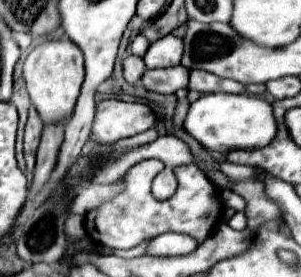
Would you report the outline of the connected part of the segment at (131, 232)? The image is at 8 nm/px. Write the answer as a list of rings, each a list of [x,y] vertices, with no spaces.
[[[146,159],[136,163],[124,177],[126,189],[110,203],[104,203],[102,207],[86,215],[86,231],[94,243],[128,249],[166,231],[190,235],[198,241],[198,245],[204,239],[208,239],[208,235],[214,231],[214,225],[220,219],[220,213],[224,211],[220,191],[206,179],[206,175],[202,175],[202,171],[196,165],[180,165],[174,169],[174,175],[178,179],[176,193],[166,201],[156,201],[150,193],[150,187],[152,179],[162,169],[164,163],[160,163],[158,159]]]

